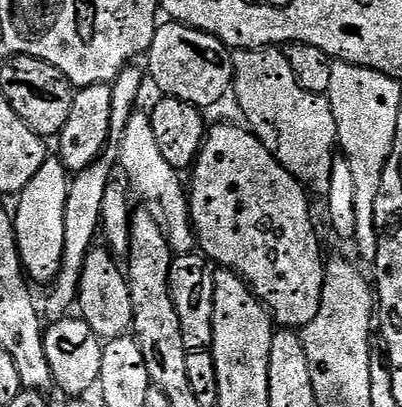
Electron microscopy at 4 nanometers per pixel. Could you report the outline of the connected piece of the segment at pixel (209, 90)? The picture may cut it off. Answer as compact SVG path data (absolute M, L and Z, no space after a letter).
M178 23L160 24L155 30L151 52L145 62L151 68L149 77L155 80L160 94L176 97L185 103L195 105L200 111L208 111L218 101L223 101L232 92L235 83L235 63L232 50L223 42L205 31L191 25Z

